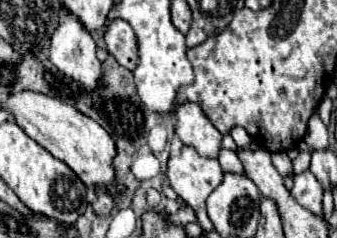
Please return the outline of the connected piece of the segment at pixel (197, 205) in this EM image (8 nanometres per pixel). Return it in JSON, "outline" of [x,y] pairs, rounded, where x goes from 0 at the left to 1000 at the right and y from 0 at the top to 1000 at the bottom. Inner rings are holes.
{"outline":[[[540,618],[540,643],[499,668],[504,786],[576,878],[582,920],[611,903],[617,819],[659,769],[665,718],[641,668],[593,660],[576,618]]]}

